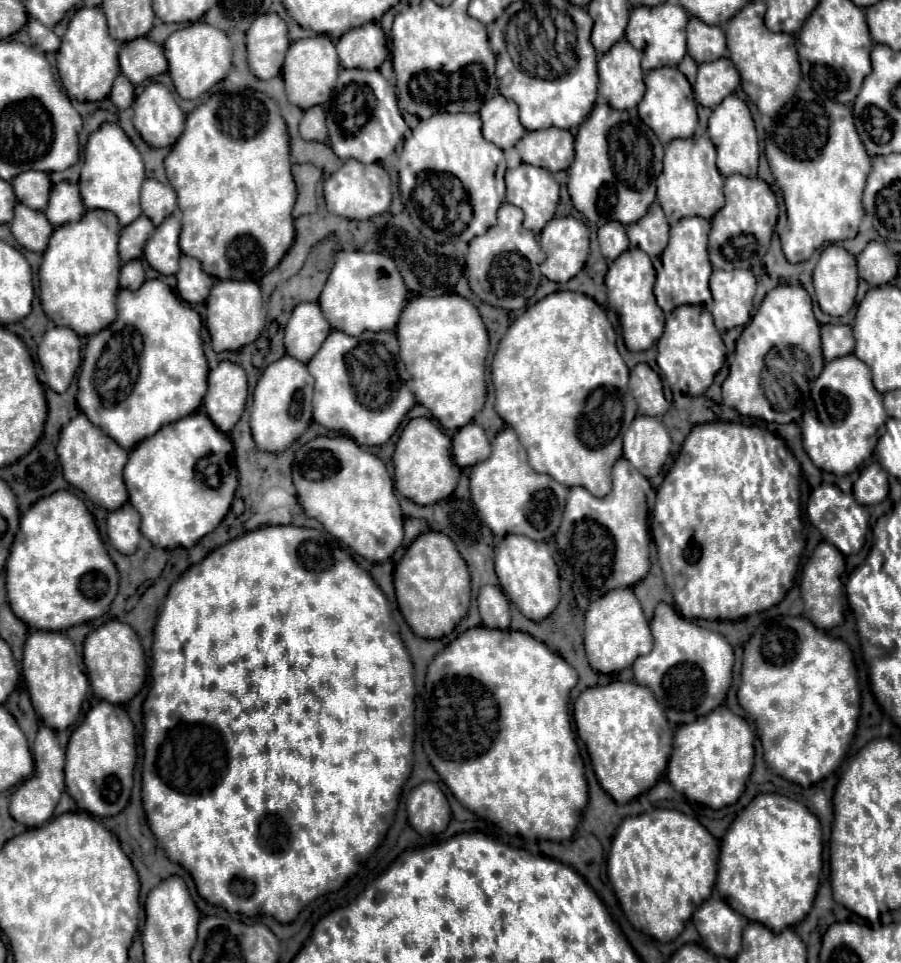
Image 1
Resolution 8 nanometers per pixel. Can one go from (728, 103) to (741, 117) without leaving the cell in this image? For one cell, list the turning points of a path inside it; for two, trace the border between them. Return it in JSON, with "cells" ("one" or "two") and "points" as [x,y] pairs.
{"cells":"one","points":[[733,111]]}

